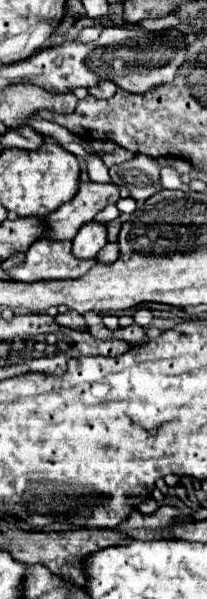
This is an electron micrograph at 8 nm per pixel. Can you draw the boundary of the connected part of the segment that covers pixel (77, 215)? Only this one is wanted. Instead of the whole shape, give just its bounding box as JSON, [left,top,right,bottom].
[43,182,119,240]

